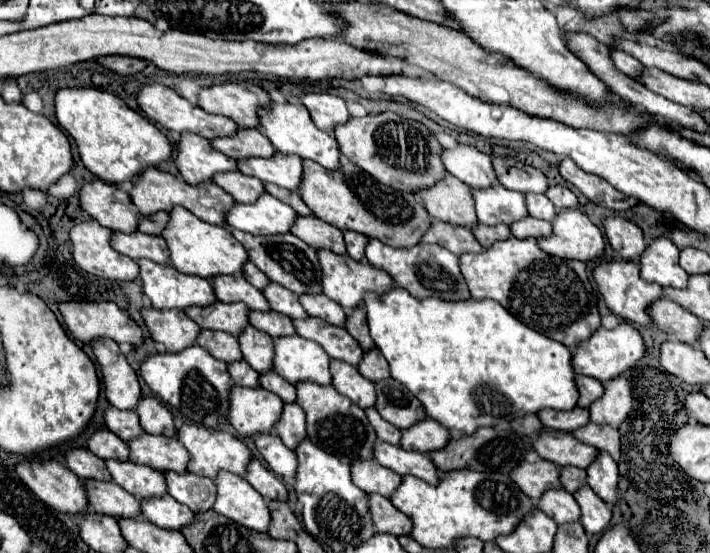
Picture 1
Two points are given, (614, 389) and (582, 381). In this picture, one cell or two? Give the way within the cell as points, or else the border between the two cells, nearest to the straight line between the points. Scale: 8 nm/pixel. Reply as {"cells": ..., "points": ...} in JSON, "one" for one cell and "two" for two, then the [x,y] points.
{"cells":"two","points":[[589,409],[589,406],[593,404],[595,400],[599,400],[599,398],[601,398],[602,396],[602,393],[605,393],[604,385]]}

